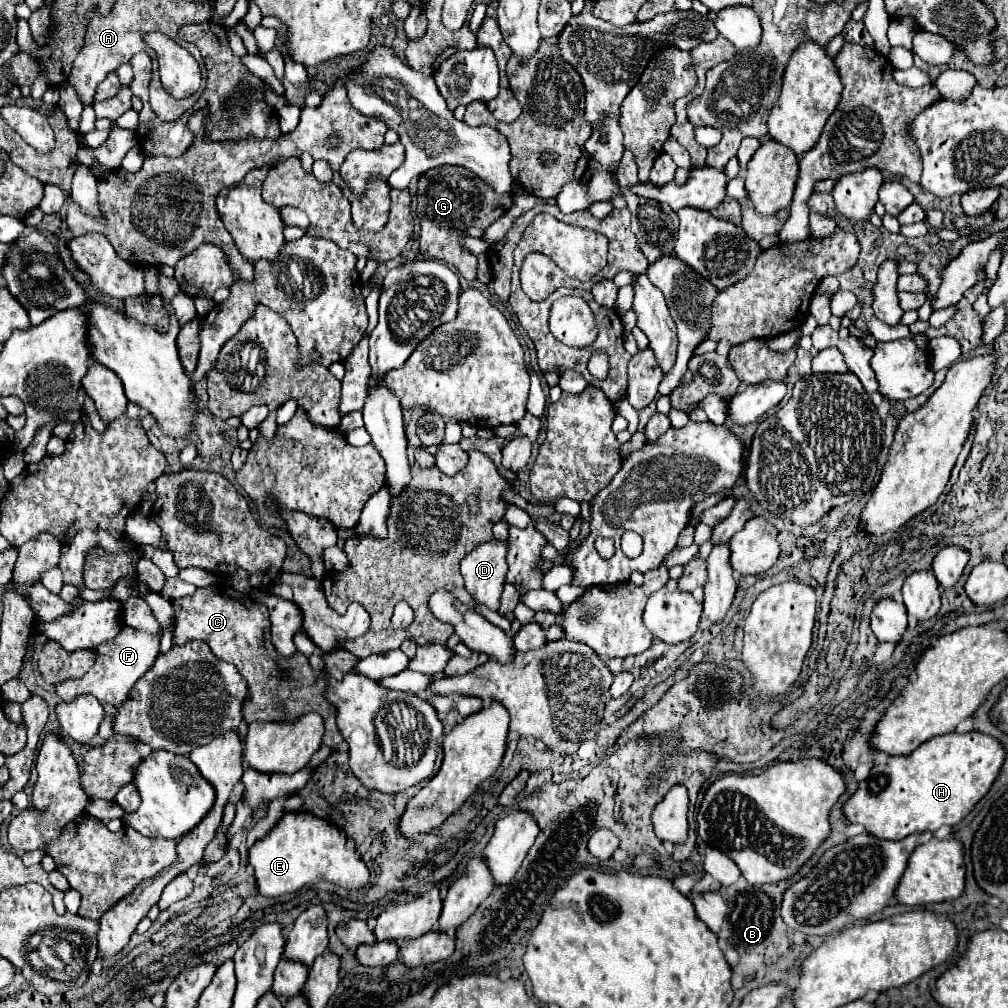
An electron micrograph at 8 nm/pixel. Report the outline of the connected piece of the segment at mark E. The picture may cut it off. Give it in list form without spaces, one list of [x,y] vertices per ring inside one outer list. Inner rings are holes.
[[[284,812],[280,820],[274,824],[274,828],[264,838],[256,840],[254,846],[250,846],[250,866],[254,868],[256,884],[262,896],[292,894],[304,884],[314,884],[314,882],[332,882],[348,890],[360,890],[368,884],[368,876],[370,876],[362,858],[354,850],[346,848],[346,836],[326,818],[318,818],[308,812]]]

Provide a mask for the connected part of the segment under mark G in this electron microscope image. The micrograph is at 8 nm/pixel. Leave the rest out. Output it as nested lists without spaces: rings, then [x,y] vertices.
[[[442,166],[426,170],[418,180],[418,218],[420,218],[420,252],[440,258],[466,280],[476,278],[476,256],[462,250],[458,240],[464,236],[482,238],[484,230],[512,206],[512,196],[498,196],[486,182],[462,170],[462,166]]]

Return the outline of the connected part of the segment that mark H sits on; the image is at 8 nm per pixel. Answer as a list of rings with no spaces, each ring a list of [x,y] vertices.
[[[950,732],[946,736],[934,736],[932,740],[918,746],[910,756],[890,756],[884,766],[874,766],[870,770],[868,780],[858,782],[856,792],[842,806],[842,814],[846,816],[848,822],[862,824],[870,836],[882,840],[902,840],[910,834],[926,830],[934,832],[944,824],[954,826],[990,790],[992,782],[996,780],[1002,768],[1002,762],[1004,762],[1004,748],[992,736],[980,732],[968,732],[968,734]]]

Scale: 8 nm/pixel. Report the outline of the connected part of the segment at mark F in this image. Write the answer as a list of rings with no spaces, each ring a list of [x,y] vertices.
[[[122,628],[114,640],[108,640],[96,648],[98,658],[96,658],[92,670],[88,670],[78,680],[70,680],[70,678],[64,680],[62,684],[56,686],[56,692],[64,702],[70,702],[82,694],[92,694],[100,702],[110,702],[110,704],[118,706],[118,702],[126,700],[126,694],[134,686],[134,682],[138,678],[142,678],[146,674],[146,670],[152,666],[158,652],[160,652],[160,638],[156,634],[148,634],[148,632],[136,630],[136,628]]]

